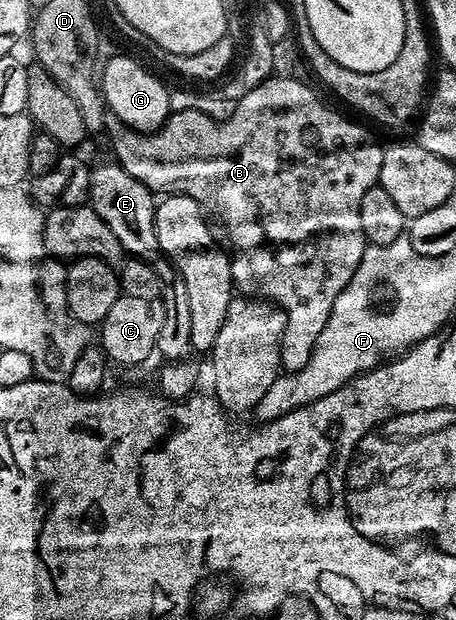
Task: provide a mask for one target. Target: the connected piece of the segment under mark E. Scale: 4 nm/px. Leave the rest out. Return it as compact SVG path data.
M115 160L108 161L90 169L88 205L92 206L99 220L103 220L103 224L107 224L107 228L111 228L115 236L119 236L119 244L126 255L148 262L157 270L165 303L165 315L163 329L159 331L156 353L176 364L188 359L191 354L191 307L187 301L187 284L183 284L180 274L159 248L159 236L155 236L157 202L154 191L139 184L139 180L135 180L135 176L128 174Z

